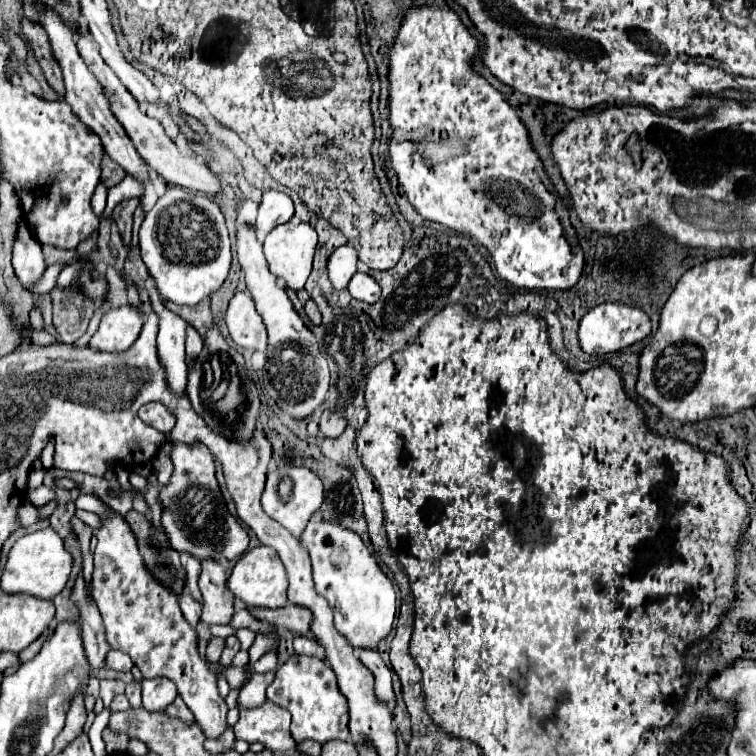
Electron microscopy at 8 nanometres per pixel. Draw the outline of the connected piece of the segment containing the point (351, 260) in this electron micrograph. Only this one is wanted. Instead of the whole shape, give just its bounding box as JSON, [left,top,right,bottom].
[328,244,356,290]

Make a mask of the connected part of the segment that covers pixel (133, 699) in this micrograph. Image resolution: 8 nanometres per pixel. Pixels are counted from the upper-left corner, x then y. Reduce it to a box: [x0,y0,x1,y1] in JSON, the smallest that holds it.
[126,682,142,708]

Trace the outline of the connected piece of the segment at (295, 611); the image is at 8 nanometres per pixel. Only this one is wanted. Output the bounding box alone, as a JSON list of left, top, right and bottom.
[256,604,312,634]

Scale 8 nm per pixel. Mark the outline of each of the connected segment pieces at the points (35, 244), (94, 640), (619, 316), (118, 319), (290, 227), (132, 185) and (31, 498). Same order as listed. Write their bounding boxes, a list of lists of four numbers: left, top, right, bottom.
[[12,220,46,288],[70,572,110,668],[578,302,650,354],[88,306,140,352],[264,222,316,290],[102,176,142,220],[28,486,54,506]]

